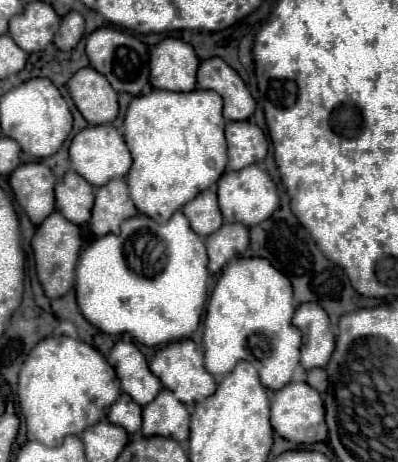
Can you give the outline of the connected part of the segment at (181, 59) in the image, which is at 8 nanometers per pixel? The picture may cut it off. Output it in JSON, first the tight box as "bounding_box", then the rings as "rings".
{"bounding_box":[149,39,199,91],"rings":[[[163,39],[149,55],[149,83],[155,89],[193,91],[199,59],[193,47],[181,39]]]}

